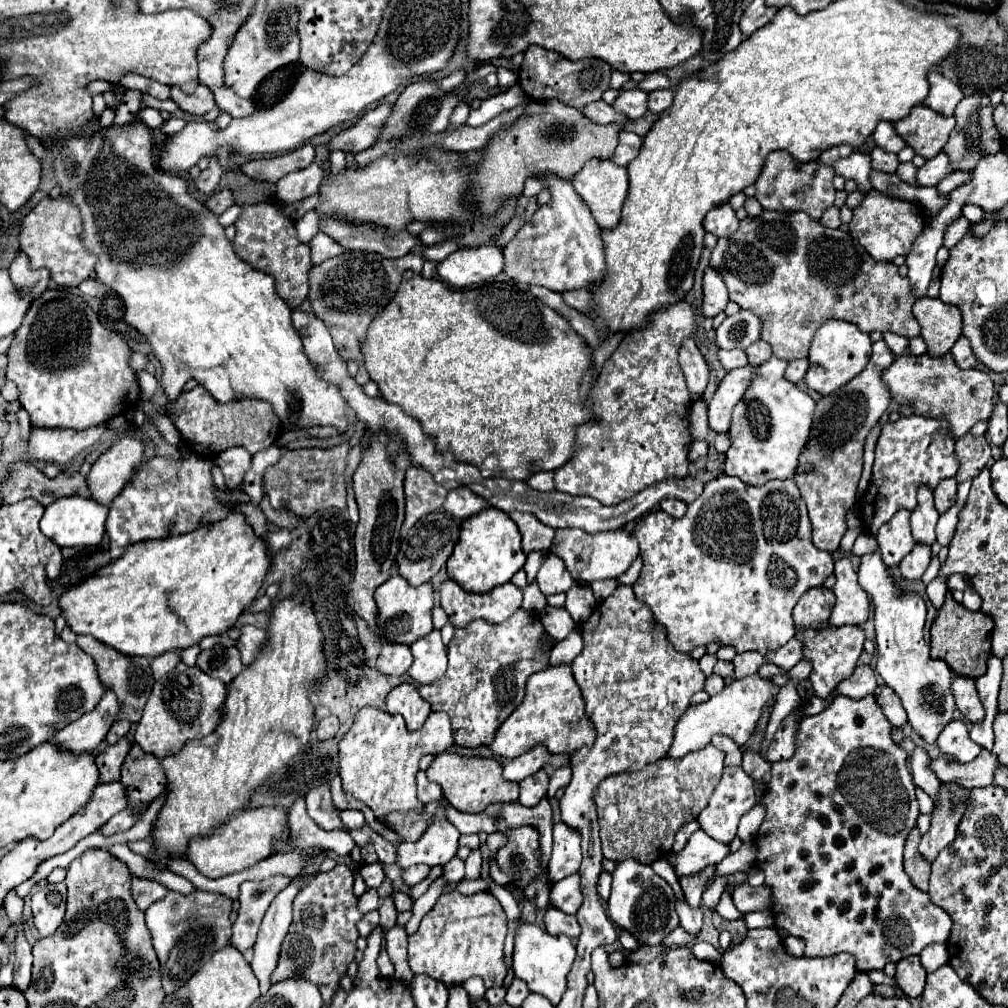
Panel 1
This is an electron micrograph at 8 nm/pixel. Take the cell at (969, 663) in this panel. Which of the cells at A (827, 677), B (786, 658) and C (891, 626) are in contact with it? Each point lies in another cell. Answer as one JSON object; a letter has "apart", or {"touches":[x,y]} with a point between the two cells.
{"A":"apart","B":"apart","C":{"touches":[941,659]}}

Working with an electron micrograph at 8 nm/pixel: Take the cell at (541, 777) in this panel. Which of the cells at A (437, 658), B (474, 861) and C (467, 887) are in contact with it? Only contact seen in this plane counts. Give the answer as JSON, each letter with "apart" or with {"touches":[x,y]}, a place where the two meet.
{"A":"apart","B":"apart","C":"apart"}

